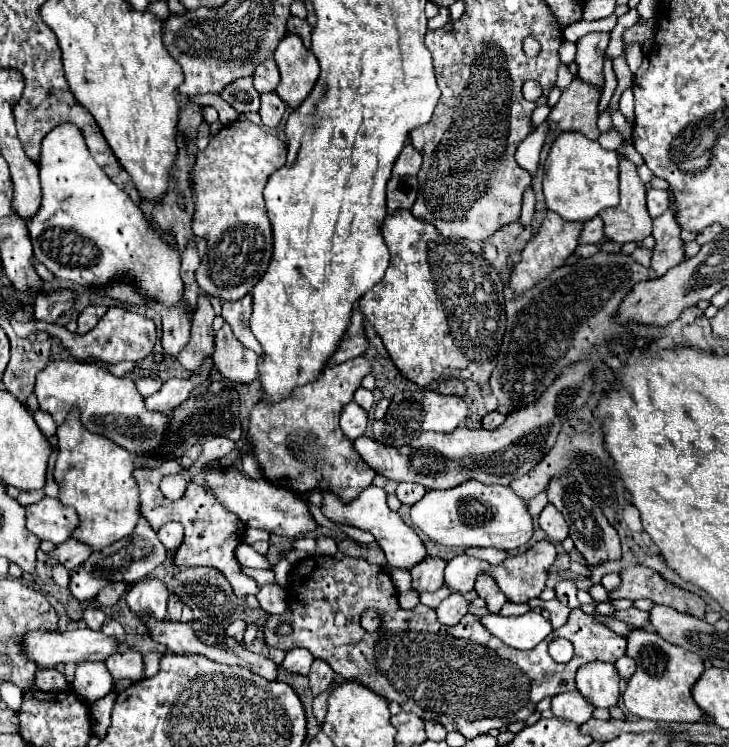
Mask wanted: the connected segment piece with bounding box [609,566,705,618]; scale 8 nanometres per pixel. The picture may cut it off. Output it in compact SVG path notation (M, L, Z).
M635 566L621 572L619 590L609 594L611 598L647 598L659 604L667 604L677 612L691 614L695 618L705 618L705 602L697 594L689 594L675 586L669 586L663 578L653 574L653 570L645 570L645 566Z

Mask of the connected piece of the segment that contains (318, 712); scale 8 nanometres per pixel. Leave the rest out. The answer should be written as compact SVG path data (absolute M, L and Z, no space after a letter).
M327 694L317 696L313 700L313 712L315 712L315 718L319 725L322 725L325 719L325 704L327 704Z

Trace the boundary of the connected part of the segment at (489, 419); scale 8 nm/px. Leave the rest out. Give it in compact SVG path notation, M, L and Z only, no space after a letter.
M491 412L491 414L485 414L481 424L485 430L495 430L497 426L501 426L501 422L505 420L505 414L499 414L499 412Z

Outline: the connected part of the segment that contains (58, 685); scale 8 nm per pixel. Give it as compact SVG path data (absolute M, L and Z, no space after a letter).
M43 668L37 672L37 678L35 678L35 686L43 692L63 692L67 690L69 682L65 678L65 674L61 674L59 670L55 668Z

